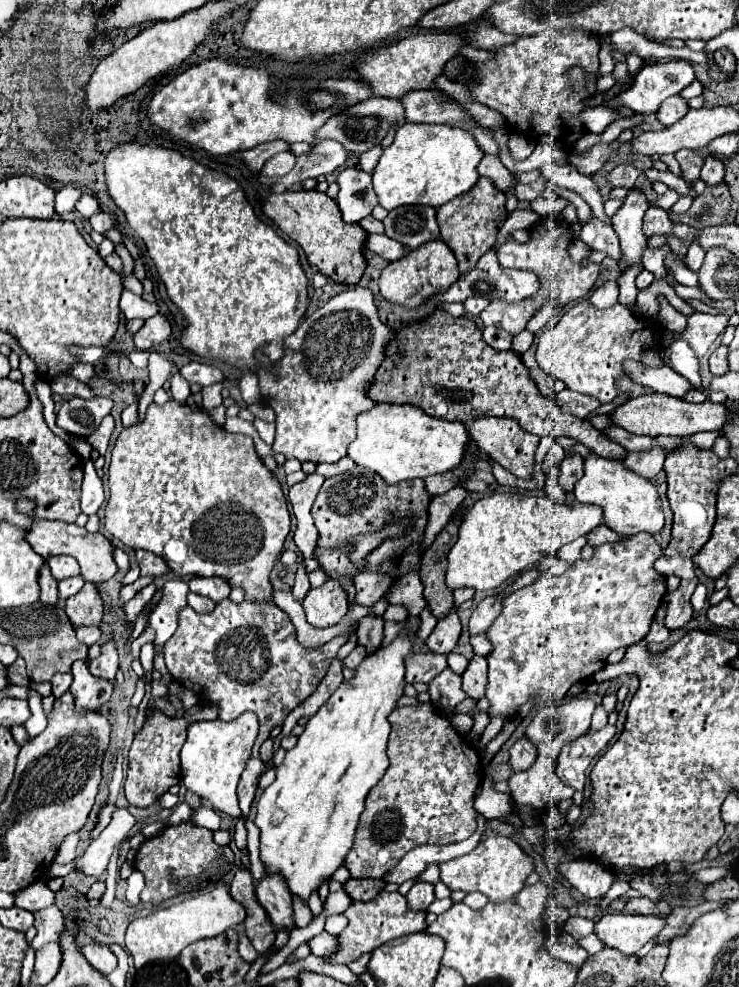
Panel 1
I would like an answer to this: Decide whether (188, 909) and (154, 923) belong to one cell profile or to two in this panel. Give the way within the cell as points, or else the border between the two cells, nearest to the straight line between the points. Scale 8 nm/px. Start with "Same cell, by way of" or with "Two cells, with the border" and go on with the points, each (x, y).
Same cell, by way of (171, 917)

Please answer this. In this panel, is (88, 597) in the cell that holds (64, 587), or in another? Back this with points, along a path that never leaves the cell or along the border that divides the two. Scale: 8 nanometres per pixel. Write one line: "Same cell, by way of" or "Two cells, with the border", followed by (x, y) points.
Two cells, with the border (63, 604), (66, 603), (67, 598), (73, 597), (75, 594), (77, 594), (77, 592), (80, 592), (86, 583)

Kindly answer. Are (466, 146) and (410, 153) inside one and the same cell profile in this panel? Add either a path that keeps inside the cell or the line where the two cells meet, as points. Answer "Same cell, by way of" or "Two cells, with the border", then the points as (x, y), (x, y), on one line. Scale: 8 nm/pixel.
Same cell, by way of (419, 149)

